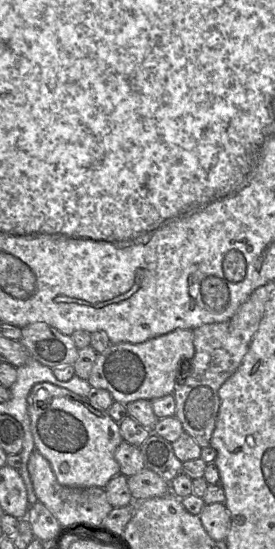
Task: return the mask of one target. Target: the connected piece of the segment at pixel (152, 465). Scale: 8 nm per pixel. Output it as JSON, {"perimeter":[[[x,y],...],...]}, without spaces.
{"perimeter":[[[151,433],[143,442],[140,451],[145,468],[157,473],[168,483],[183,472],[183,462],[176,457],[172,443],[155,433]]]}

